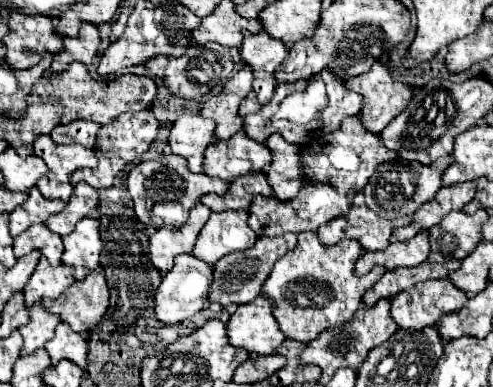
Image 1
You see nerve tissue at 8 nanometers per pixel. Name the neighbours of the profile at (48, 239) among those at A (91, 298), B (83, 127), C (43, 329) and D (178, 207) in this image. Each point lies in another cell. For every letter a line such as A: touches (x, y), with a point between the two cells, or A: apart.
A: apart
B: apart
C: apart
D: apart

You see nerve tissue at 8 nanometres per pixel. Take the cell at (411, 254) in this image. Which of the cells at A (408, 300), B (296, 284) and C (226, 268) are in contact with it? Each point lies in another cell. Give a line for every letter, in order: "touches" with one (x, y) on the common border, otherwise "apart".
A: apart
B: touches (367, 270)
C: apart

